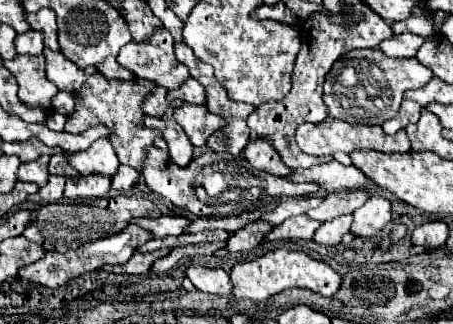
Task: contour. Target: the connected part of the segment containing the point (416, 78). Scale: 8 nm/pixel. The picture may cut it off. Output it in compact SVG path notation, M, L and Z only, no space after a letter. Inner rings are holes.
M368 50L368 64L378 64L378 78L372 78L370 70L364 72L360 70L358 64L352 64L346 58L338 60L332 66L332 70L326 76L324 96L322 96L332 118L344 120L348 124L382 124L384 120L390 120L398 114L406 90L422 88L432 80L430 68L420 64L416 58L394 60L394 58L382 56L382 52L378 50ZM362 72L368 74L368 88L364 88L358 78L358 74Z

